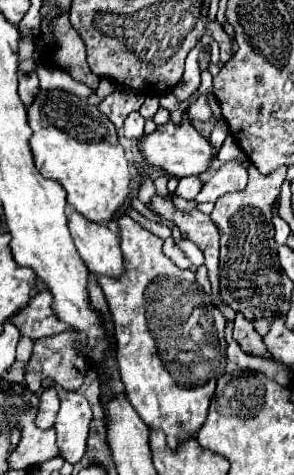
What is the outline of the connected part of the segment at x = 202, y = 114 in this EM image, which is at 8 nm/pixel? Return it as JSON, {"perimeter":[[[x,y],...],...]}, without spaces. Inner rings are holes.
{"perimeter":[[[201,94],[201,96],[197,96],[195,100],[191,100],[191,104],[189,104],[189,116],[193,118],[193,120],[209,120],[211,116],[213,116],[213,112],[211,112],[211,108],[209,108],[209,102],[207,102],[207,98]]]}

